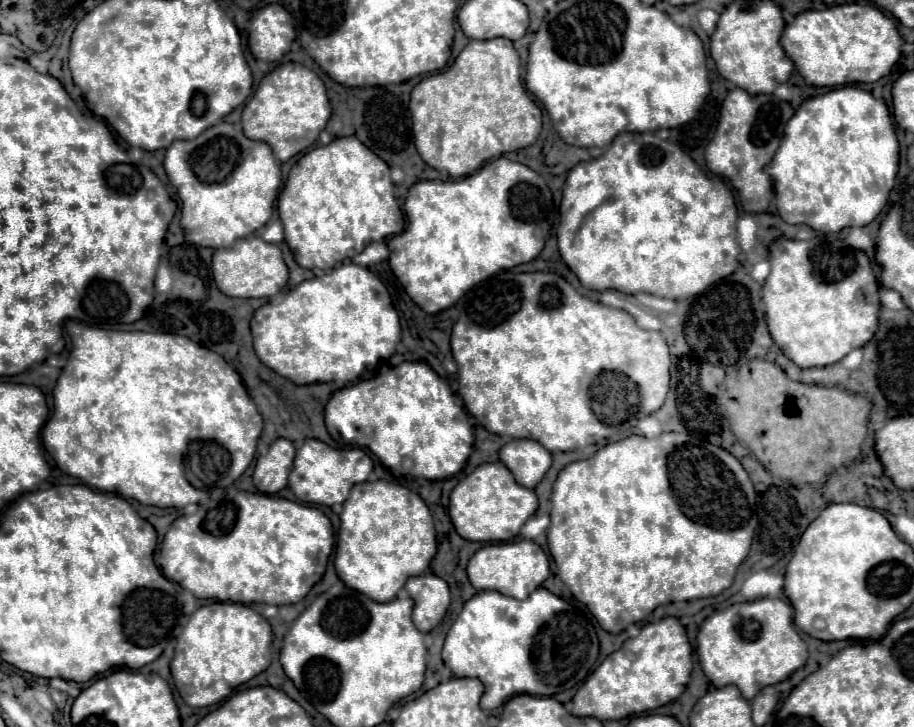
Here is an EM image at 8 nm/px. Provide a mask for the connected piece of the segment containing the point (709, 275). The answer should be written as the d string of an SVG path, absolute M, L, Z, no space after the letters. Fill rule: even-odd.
M621 132L613 144L607 148L607 152L591 162L581 162L577 164L563 186L563 202L561 202L561 224L557 230L557 240L559 240L559 252L565 264L577 274L579 282L585 288L591 290L621 290L625 294L637 294L637 292L647 292L663 298L691 298L701 294L705 288L711 284L731 276L737 268L737 256L741 252L737 244L737 234L735 234L735 222L737 222L737 206L731 190L725 186L723 180L719 178L709 178L705 172L673 142L661 140L655 134L635 134L635 132Z

